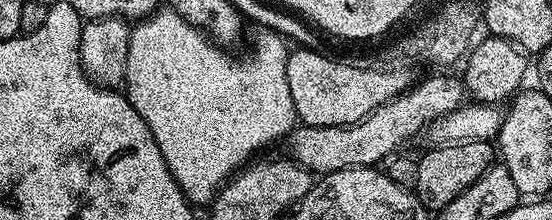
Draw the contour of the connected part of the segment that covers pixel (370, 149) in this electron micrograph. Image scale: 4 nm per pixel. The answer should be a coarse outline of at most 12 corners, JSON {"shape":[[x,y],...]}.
{"shape":[[431,76],[345,126],[296,126],[290,159],[312,174],[370,168],[464,103]]}

